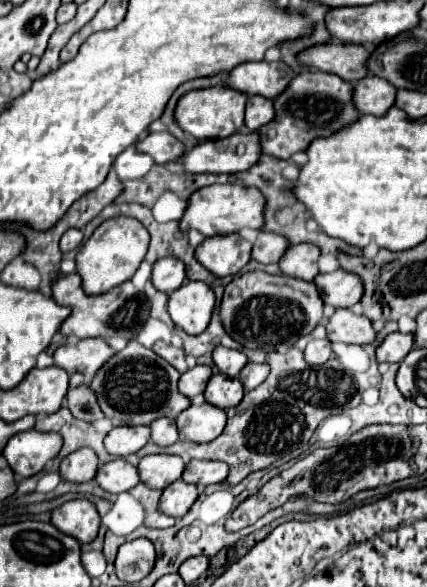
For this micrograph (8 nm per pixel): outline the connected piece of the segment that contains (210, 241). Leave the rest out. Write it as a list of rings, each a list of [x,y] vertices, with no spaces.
[[[238,233],[206,237],[196,247],[196,261],[204,265],[216,277],[236,275],[250,261],[252,243],[244,239],[244,247]]]

